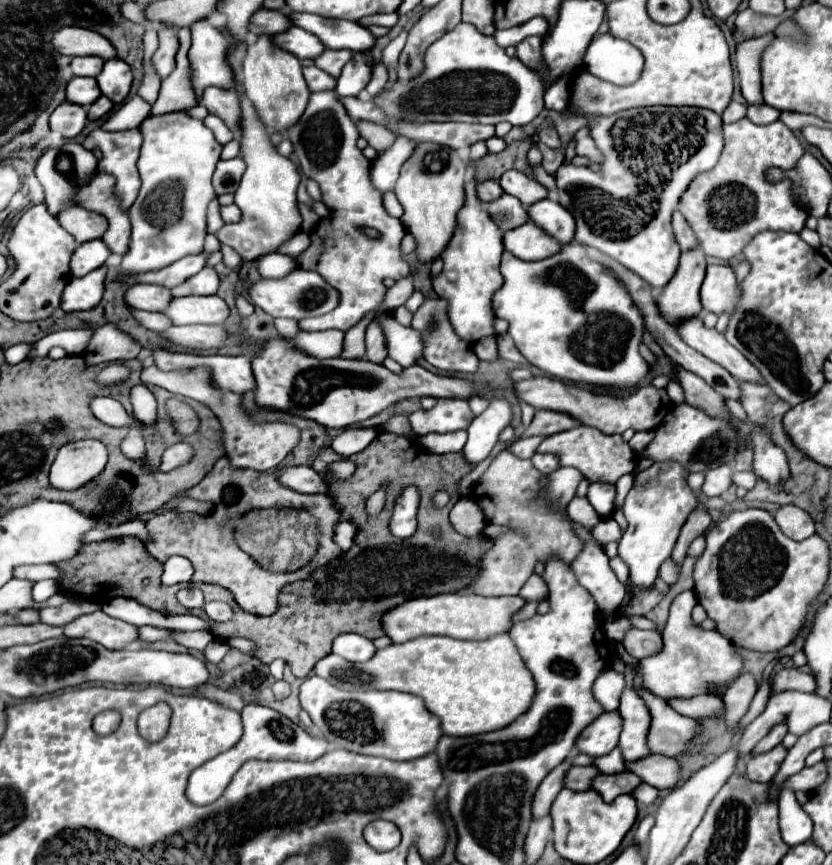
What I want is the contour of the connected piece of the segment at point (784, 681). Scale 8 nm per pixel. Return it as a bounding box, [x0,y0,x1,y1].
[772,668,814,694]

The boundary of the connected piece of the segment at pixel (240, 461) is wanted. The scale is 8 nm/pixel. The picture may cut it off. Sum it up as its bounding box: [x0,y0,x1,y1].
[142,366,300,472]

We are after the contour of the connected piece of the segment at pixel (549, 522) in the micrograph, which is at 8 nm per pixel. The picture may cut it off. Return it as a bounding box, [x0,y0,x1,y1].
[470,450,580,596]

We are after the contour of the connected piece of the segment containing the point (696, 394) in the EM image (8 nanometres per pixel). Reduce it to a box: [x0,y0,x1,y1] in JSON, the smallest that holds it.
[674,364,730,416]

